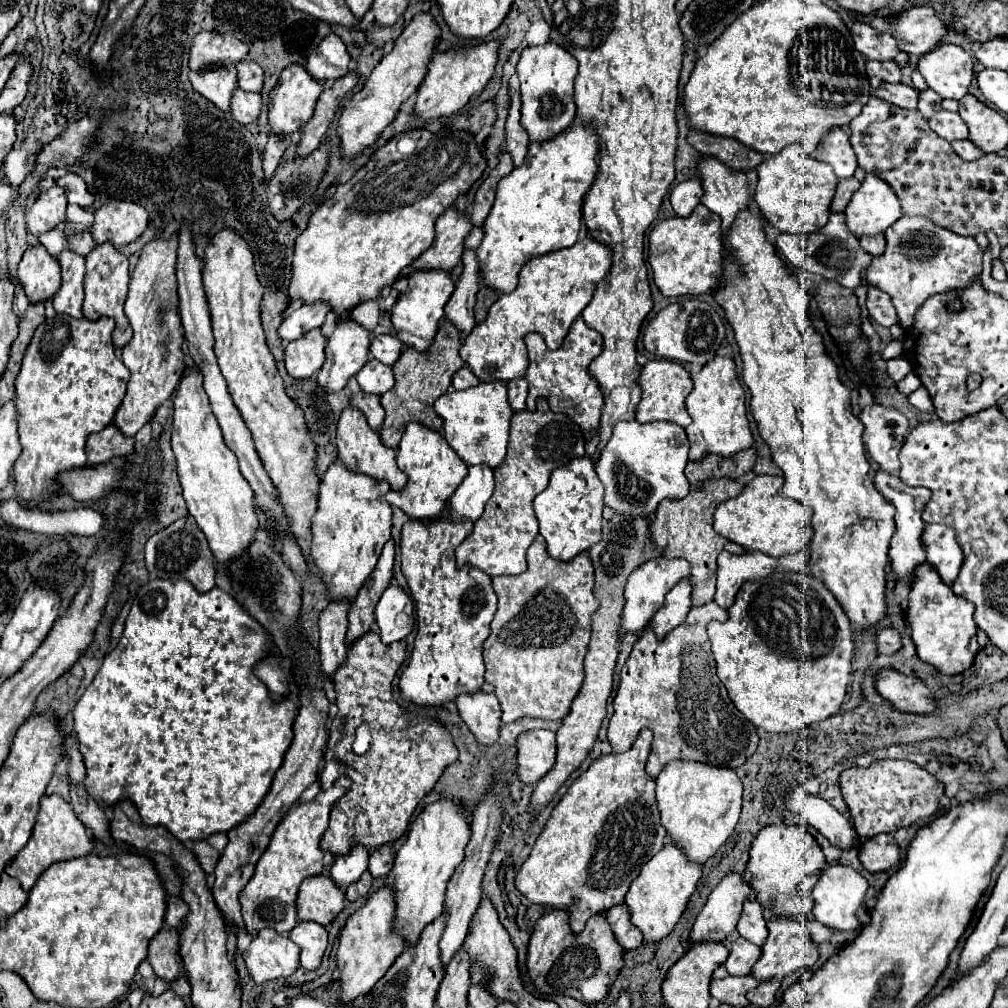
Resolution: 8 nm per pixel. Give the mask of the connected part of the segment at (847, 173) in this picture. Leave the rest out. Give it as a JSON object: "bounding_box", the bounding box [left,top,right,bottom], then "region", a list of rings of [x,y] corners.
{"bounding_box":[812,127,858,179],"region":[[[832,127],[818,143],[818,149],[812,153],[812,157],[830,163],[836,177],[842,179],[852,177],[858,167],[856,153],[852,151],[846,127]]]}

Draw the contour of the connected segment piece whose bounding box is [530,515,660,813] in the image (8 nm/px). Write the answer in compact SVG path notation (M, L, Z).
M614 515L602 527L602 539L590 549L590 561L594 565L594 597L598 599L600 607L592 617L592 639L584 659L584 673L586 679L580 687L580 693L572 701L570 713L562 719L560 729L556 731L558 741L558 757L556 765L538 781L534 787L534 795L530 807L538 813L542 811L554 797L554 793L566 783L566 779L582 765L588 757L594 741L598 739L598 731L602 719L606 717L606 699L612 693L614 681L614 667L618 661L618 647L620 647L620 615L624 611L624 585L626 577L644 561L654 559L660 555L656 547L652 547L652 539L648 539L648 525L650 519L640 519L640 515Z

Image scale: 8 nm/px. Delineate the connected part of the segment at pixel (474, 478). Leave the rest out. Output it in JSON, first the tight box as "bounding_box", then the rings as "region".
{"bounding_box":[450,465,494,521],"region":[[[476,465],[468,469],[468,475],[464,477],[464,483],[456,489],[456,495],[450,499],[450,513],[458,519],[470,519],[476,521],[482,511],[486,501],[492,497],[494,491],[494,469]]]}

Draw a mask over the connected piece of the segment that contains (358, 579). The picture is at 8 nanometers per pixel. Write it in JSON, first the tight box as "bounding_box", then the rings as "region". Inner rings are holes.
{"bounding_box":[312,459,392,601],"region":[[[340,459],[328,467],[320,483],[318,511],[312,517],[312,557],[328,583],[330,599],[354,601],[358,589],[376,567],[384,543],[390,539],[392,507],[384,499],[388,483],[348,471]]]}

